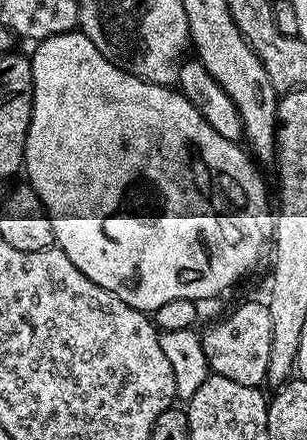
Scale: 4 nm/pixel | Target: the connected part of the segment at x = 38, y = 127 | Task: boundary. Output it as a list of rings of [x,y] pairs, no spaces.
[[[74,31],[74,32],[71,32],[71,33],[60,33],[60,34],[59,34],[59,35],[55,35],[55,36],[54,36],[54,37],[48,37],[48,38],[47,38],[47,39],[43,39],[43,40],[42,40],[42,41],[38,41],[38,42],[36,42],[36,45],[35,45],[35,48],[34,48],[34,49],[37,49],[37,50],[35,50],[35,51],[34,51],[34,53],[31,53],[31,60],[32,60],[32,63],[33,63],[33,110],[32,110],[32,111],[31,111],[31,123],[30,123],[30,124],[29,124],[29,130],[28,130],[28,131],[27,131],[27,143],[26,143],[26,144],[25,144],[25,164],[24,164],[24,166],[23,166],[23,173],[24,173],[24,176],[26,176],[26,175],[27,175],[27,176],[29,176],[29,177],[26,177],[26,178],[27,178],[27,181],[28,181],[28,184],[30,184],[30,185],[32,185],[32,186],[33,186],[33,190],[34,190],[34,192],[36,192],[36,193],[37,193],[37,195],[38,195],[38,197],[39,197],[39,199],[40,199],[40,200],[41,200],[41,202],[42,202],[42,204],[43,204],[43,205],[44,205],[44,209],[45,209],[45,212],[46,212],[46,213],[47,213],[47,214],[48,214],[48,217],[49,217],[49,219],[50,219],[50,223],[51,223],[51,227],[52,227],[52,228],[53,228],[53,229],[54,229],[54,242],[55,242],[55,245],[56,245],[56,248],[58,248],[58,249],[62,249],[62,250],[63,250],[63,251],[64,251],[64,252],[65,252],[65,254],[66,254],[66,255],[67,255],[67,259],[71,259],[71,263],[75,263],[75,267],[79,267],[79,271],[83,271],[83,275],[87,275],[87,279],[91,279],[91,283],[99,283],[99,287],[104,287],[104,288],[105,288],[105,289],[106,289],[106,291],[111,291],[111,295],[119,295],[119,299],[123,299],[123,303],[127,303],[127,307],[135,307],[135,308],[136,308],[136,309],[137,309],[137,310],[138,310],[138,311],[140,311],[140,312],[141,312],[141,313],[147,313],[147,314],[150,314],[150,315],[152,315],[152,314],[153,314],[153,312],[155,312],[155,310],[156,310],[156,309],[158,309],[158,308],[159,308],[159,307],[163,307],[163,303],[175,303],[175,299],[187,299],[187,300],[188,300],[188,301],[195,301],[195,302],[198,302],[198,303],[204,303],[204,301],[209,301],[209,300],[211,300],[211,299],[212,299],[212,297],[217,297],[217,296],[219,296],[219,295],[220,295],[220,293],[225,293],[225,292],[227,292],[227,291],[228,291],[228,289],[229,289],[229,288],[231,288],[231,287],[232,287],[232,285],[233,285],[233,284],[235,284],[235,283],[236,283],[236,281],[237,281],[237,280],[239,280],[239,279],[240,279],[240,277],[245,277],[245,276],[247,276],[247,275],[248,275],[248,273],[249,273],[249,272],[251,272],[251,271],[252,271],[252,269],[253,269],[253,264],[255,264],[255,263],[256,263],[256,261],[257,261],[257,260],[259,260],[259,259],[260,259],[260,257],[261,257],[261,256],[263,256],[263,255],[264,255],[264,253],[265,253],[265,256],[266,256],[266,253],[267,253],[267,250],[268,250],[268,249],[269,249],[269,248],[270,248],[270,245],[271,245],[271,242],[272,242],[272,240],[273,240],[273,219],[274,219],[274,216],[275,216],[275,213],[274,213],[274,210],[273,210],[273,209],[272,209],[272,208],[271,208],[271,193],[270,193],[270,190],[269,190],[269,193],[268,193],[268,191],[267,191],[267,190],[265,190],[265,181],[264,181],[264,179],[263,179],[263,178],[261,178],[261,173],[260,173],[260,171],[259,171],[259,170],[257,170],[257,169],[256,169],[256,167],[257,167],[257,168],[258,168],[258,166],[257,166],[257,165],[256,165],[256,164],[255,164],[255,161],[254,161],[254,158],[253,158],[253,157],[252,157],[252,156],[250,156],[250,154],[249,154],[249,153],[248,153],[248,152],[246,152],[246,150],[245,150],[245,149],[244,149],[244,148],[242,148],[242,146],[241,146],[241,145],[240,145],[240,144],[238,144],[238,142],[235,142],[235,141],[228,141],[228,140],[227,140],[227,139],[223,139],[223,135],[219,135],[219,131],[215,131],[215,130],[214,130],[214,129],[213,129],[213,128],[212,128],[212,127],[211,127],[211,123],[207,123],[207,119],[203,119],[203,115],[199,115],[199,111],[195,111],[195,107],[194,107],[194,106],[193,106],[193,105],[192,105],[192,104],[191,104],[191,103],[190,103],[190,102],[189,102],[189,100],[187,100],[187,98],[185,98],[185,97],[184,97],[184,95],[182,95],[182,94],[181,94],[181,93],[180,93],[180,91],[178,91],[178,90],[177,90],[177,89],[176,89],[176,88],[173,88],[173,87],[170,87],[170,86],[168,86],[168,85],[156,85],[156,84],[155,84],[155,83],[151,83],[151,82],[150,82],[150,81],[144,81],[144,80],[143,80],[143,79],[139,79],[139,78],[138,78],[138,77],[136,77],[136,76],[135,76],[135,75],[131,75],[131,74],[130,74],[130,73],[128,73],[128,72],[127,72],[127,71],[123,71],[123,70],[122,70],[122,69],[120,69],[120,68],[119,68],[119,67],[115,67],[115,63],[111,63],[111,62],[110,62],[110,61],[109,61],[109,60],[108,60],[108,59],[106,59],[106,57],[105,57],[105,56],[103,56],[103,55],[102,55],[102,54],[101,54],[101,52],[100,52],[100,51],[99,51],[99,47],[95,47],[95,43],[91,43],[91,39],[87,39],[87,35],[86,35],[86,34],[85,34],[85,33],[83,33],[83,32],[80,32],[80,31]]]

